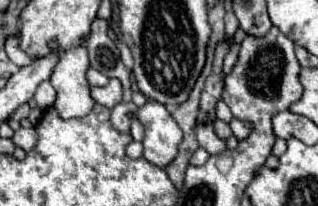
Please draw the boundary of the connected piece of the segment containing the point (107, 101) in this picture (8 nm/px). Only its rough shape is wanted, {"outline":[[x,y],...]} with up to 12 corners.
{"outline":[[122,85],[90,87],[92,99],[110,109],[122,101]]}

